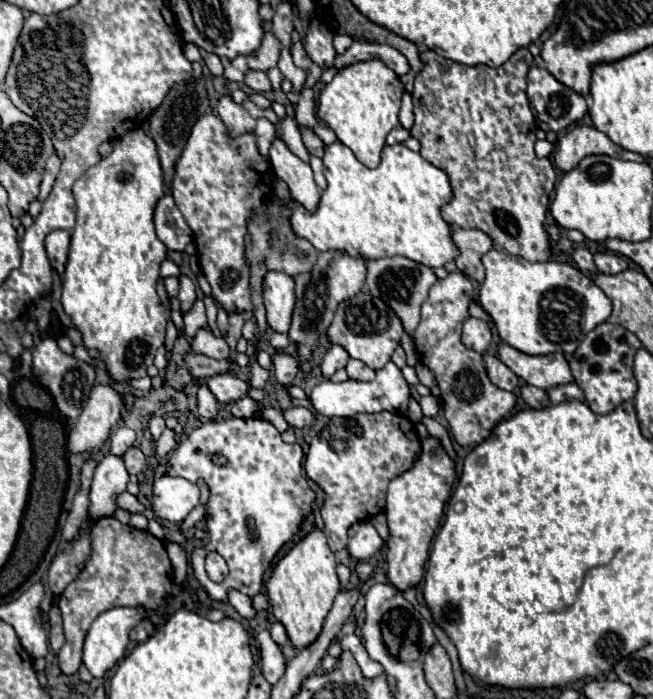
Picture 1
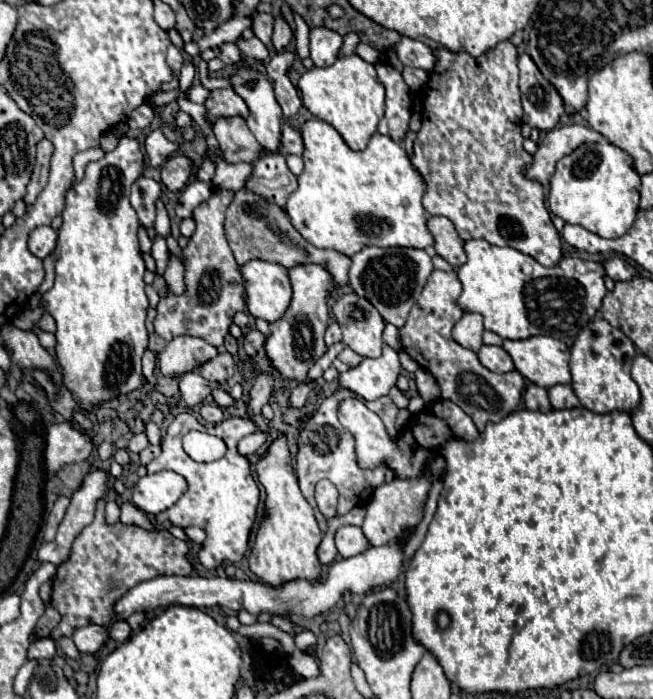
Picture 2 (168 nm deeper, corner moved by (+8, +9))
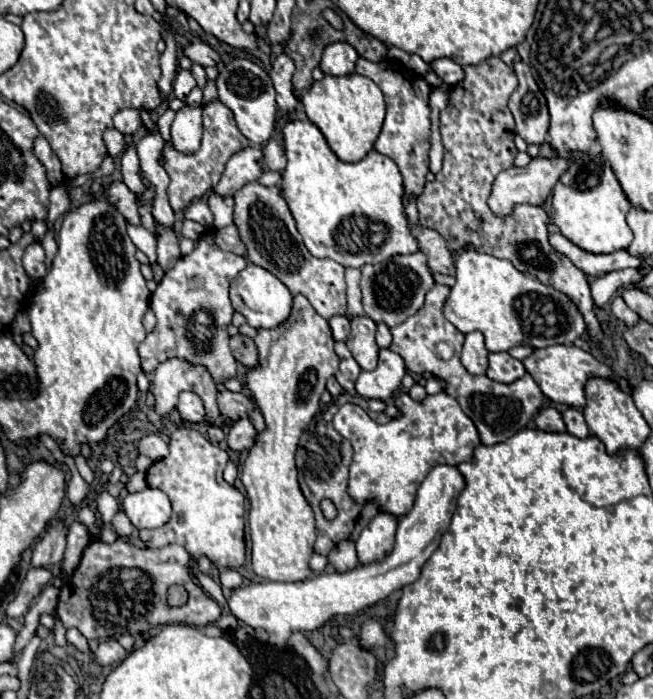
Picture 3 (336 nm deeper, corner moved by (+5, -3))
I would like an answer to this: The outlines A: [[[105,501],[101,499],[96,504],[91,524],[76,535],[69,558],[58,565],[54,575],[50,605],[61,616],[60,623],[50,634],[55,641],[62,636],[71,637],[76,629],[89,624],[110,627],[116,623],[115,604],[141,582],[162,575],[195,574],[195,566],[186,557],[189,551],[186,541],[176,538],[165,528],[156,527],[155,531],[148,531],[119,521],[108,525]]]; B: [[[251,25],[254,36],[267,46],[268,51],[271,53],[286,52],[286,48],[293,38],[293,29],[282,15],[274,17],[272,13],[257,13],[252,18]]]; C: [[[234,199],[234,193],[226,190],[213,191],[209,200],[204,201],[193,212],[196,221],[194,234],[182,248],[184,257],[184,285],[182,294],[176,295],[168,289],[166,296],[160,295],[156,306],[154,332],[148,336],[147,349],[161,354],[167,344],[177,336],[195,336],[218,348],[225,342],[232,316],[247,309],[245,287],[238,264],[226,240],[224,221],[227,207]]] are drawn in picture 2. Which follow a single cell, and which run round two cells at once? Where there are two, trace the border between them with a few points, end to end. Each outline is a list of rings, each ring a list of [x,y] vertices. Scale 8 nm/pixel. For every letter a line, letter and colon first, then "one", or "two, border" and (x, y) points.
A: one
B: two, border (275, 17), (270, 36), (275, 51)
C: one

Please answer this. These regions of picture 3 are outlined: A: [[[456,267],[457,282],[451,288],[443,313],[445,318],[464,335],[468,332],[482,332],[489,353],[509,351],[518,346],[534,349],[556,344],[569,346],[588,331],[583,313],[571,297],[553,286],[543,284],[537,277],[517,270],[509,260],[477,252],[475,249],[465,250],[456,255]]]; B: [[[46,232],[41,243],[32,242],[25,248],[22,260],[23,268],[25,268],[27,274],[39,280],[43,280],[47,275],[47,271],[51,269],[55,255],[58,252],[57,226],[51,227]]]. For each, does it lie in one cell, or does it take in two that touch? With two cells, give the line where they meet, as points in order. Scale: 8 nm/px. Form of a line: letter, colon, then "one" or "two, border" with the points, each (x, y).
A: one
B: two, border (40, 243), (44, 250), (44, 264), (47, 269)

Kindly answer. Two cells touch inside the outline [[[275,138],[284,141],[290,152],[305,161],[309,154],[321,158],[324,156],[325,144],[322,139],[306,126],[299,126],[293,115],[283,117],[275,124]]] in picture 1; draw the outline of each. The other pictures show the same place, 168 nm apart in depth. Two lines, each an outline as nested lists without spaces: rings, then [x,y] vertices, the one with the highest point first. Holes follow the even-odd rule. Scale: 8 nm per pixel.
[[[287,115],[283,117],[283,120],[279,120],[277,124],[275,124],[275,131],[275,138],[284,141],[292,154],[305,161],[309,160],[308,150],[306,146],[304,146],[299,124],[293,115]]]
[[[299,126],[299,129],[302,134],[302,140],[304,140],[304,146],[306,146],[308,150],[308,154],[319,158],[324,156],[325,144],[322,139],[306,126]]]

